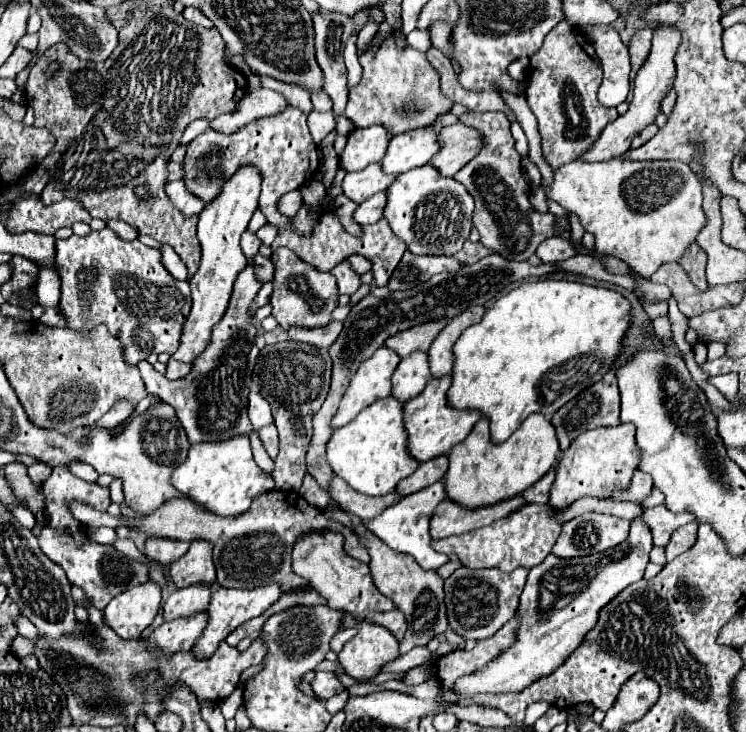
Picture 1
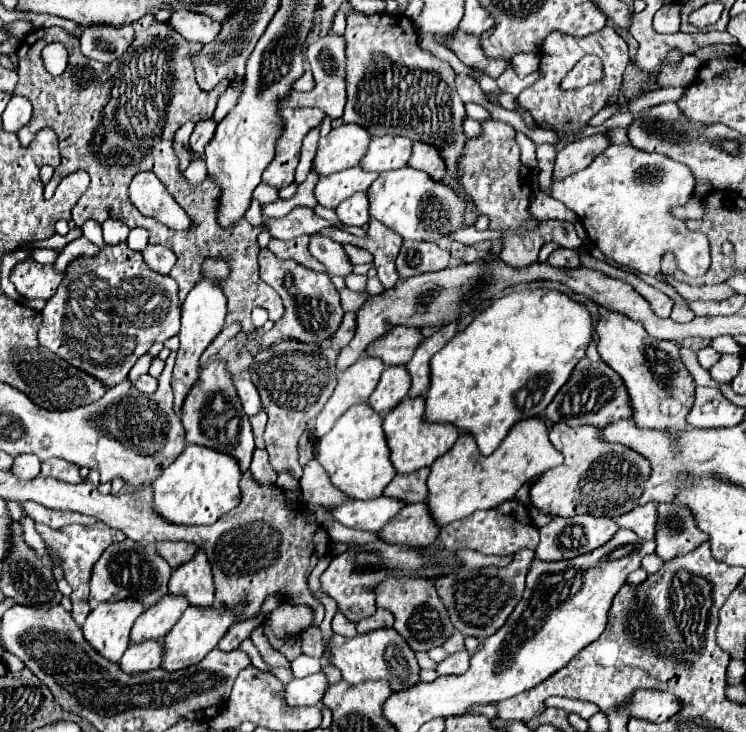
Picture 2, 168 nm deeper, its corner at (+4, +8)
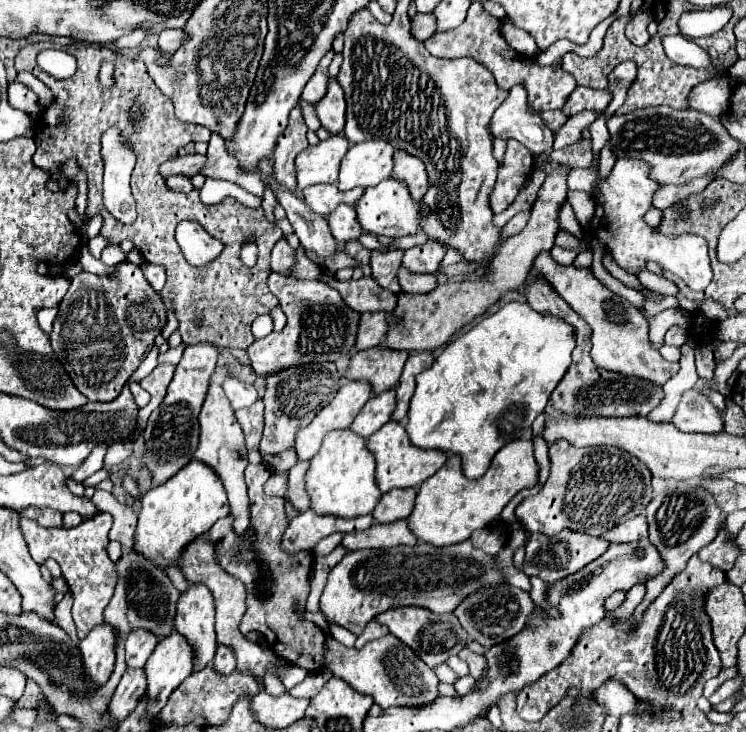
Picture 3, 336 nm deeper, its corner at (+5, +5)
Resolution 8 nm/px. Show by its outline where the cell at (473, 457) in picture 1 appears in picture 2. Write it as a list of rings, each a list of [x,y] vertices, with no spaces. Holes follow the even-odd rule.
[[[525,418],[523,422],[517,422],[509,430],[501,446],[489,456],[479,454],[475,438],[461,432],[453,448],[447,454],[439,456],[431,466],[431,474],[427,478],[429,486],[427,504],[431,516],[439,526],[445,526],[455,520],[471,516],[475,510],[497,508],[499,504],[513,500],[517,490],[527,480],[543,474],[549,468],[559,466],[561,462],[563,454],[559,454],[559,450],[551,446],[547,438],[547,424],[543,418]]]

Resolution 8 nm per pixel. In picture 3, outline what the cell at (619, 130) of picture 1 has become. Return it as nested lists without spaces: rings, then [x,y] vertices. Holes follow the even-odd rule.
[[[558,165],[552,173],[548,173],[544,185],[538,191],[538,199],[532,207],[532,217],[524,231],[518,235],[508,237],[490,261],[488,271],[484,273],[482,281],[464,281],[464,283],[446,283],[438,285],[434,291],[426,295],[410,295],[398,293],[398,307],[388,321],[386,333],[386,347],[396,351],[434,351],[442,347],[462,325],[470,323],[474,317],[482,315],[490,305],[498,301],[498,297],[506,291],[520,289],[526,281],[526,273],[530,271],[532,261],[542,253],[554,247],[554,237],[560,229],[558,225],[558,211],[566,201],[566,175],[568,167]]]

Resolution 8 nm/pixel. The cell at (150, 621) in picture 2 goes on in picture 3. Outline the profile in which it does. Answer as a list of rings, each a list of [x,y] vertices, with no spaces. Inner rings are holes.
[[[144,629],[132,631],[126,637],[126,667],[132,667],[132,669],[144,667],[146,659],[150,657],[150,653],[156,647],[156,643],[158,643],[158,639],[150,631],[144,631]]]

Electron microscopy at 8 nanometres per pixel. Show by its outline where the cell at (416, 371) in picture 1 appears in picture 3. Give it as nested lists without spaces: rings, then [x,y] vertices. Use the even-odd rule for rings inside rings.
[[[394,391],[374,395],[374,399],[368,399],[368,403],[356,415],[350,429],[354,433],[358,433],[360,437],[368,439],[372,433],[376,433],[378,427],[382,427],[390,421],[392,411],[394,411]]]

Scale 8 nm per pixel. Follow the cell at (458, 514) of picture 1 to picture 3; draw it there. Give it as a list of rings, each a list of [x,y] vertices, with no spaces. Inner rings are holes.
[[[400,519],[388,525],[374,523],[370,529],[360,533],[346,533],[340,545],[346,551],[382,549],[382,547],[398,547],[398,545],[416,545],[416,537],[410,533],[408,521]]]

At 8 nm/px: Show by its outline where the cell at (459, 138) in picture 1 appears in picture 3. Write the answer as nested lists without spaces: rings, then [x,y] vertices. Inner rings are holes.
[[[404,151],[394,153],[394,173],[390,177],[406,183],[406,187],[410,189],[410,195],[416,201],[422,199],[424,193],[428,191],[428,175],[426,175],[422,161],[418,161],[416,157]]]

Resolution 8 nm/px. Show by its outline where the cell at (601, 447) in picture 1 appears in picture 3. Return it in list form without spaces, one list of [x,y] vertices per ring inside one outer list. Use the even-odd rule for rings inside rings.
[[[568,441],[550,445],[550,477],[538,495],[526,497],[516,507],[516,517],[528,533],[544,533],[548,537],[562,529],[602,535],[618,523],[640,515],[652,499],[648,467],[618,447],[584,447],[578,449]]]

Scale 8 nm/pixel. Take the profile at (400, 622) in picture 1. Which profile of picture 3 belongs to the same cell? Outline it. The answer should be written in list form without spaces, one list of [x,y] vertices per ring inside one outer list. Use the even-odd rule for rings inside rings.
[[[370,621],[370,623],[366,625],[366,629],[364,629],[364,633],[358,635],[358,639],[356,639],[356,649],[362,649],[368,641],[380,639],[380,637],[384,637],[384,635],[388,635],[388,629],[386,629],[384,625],[380,625],[378,621]]]

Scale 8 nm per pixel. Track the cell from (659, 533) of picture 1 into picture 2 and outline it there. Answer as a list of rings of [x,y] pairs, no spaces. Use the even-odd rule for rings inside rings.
[[[649,502],[645,506],[635,506],[635,510],[617,518],[621,528],[629,528],[637,532],[641,538],[655,540],[655,526],[657,526],[657,504]]]

